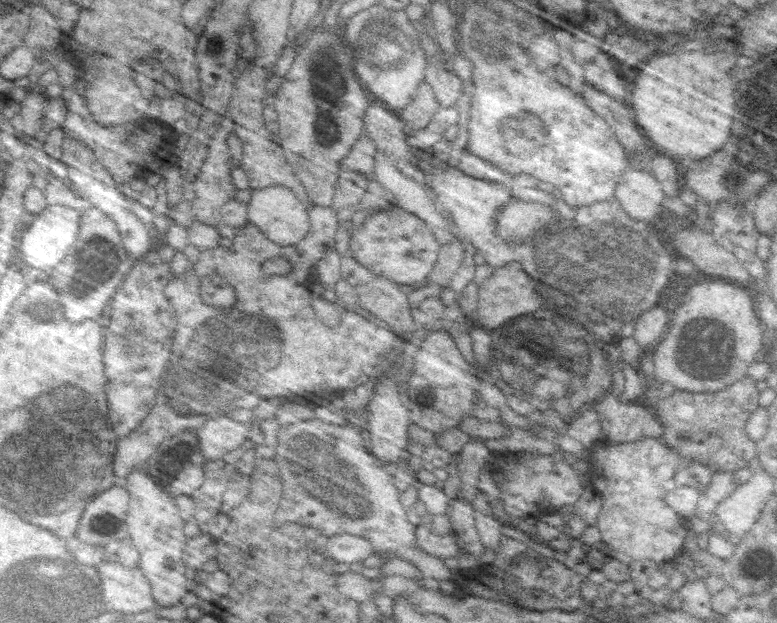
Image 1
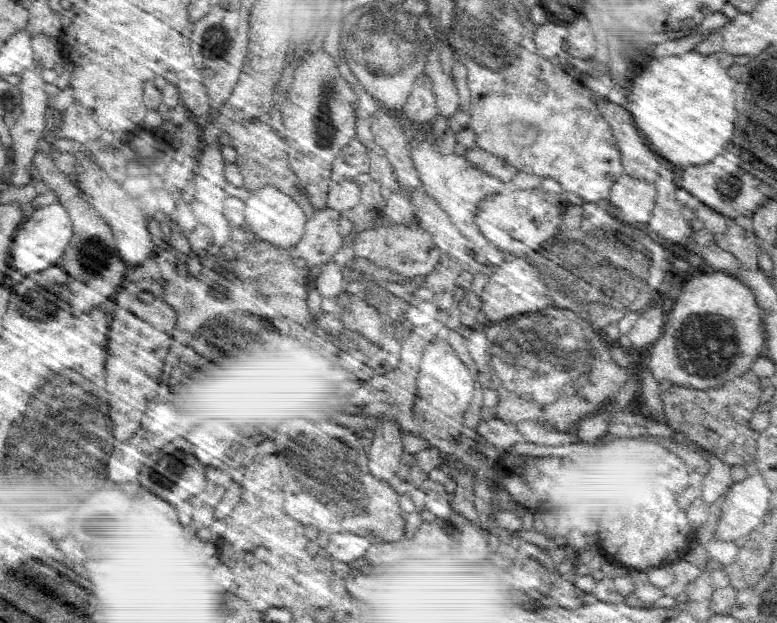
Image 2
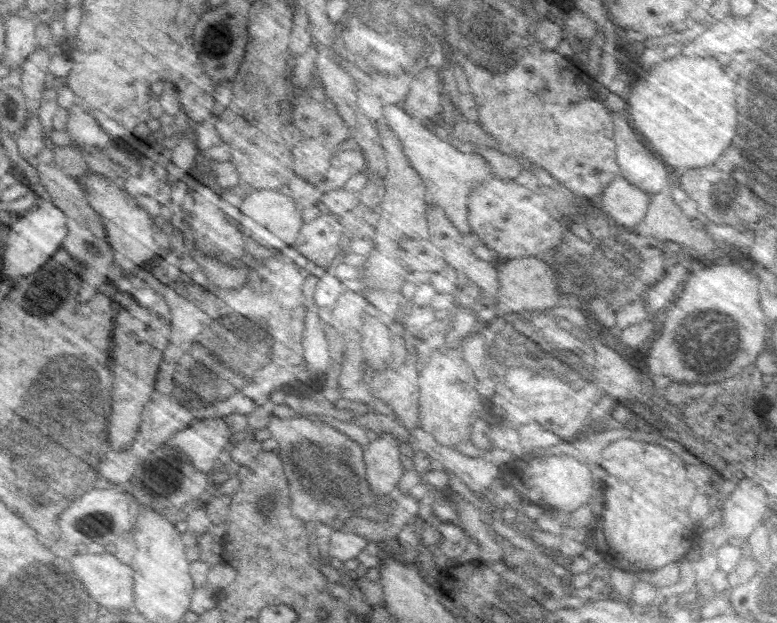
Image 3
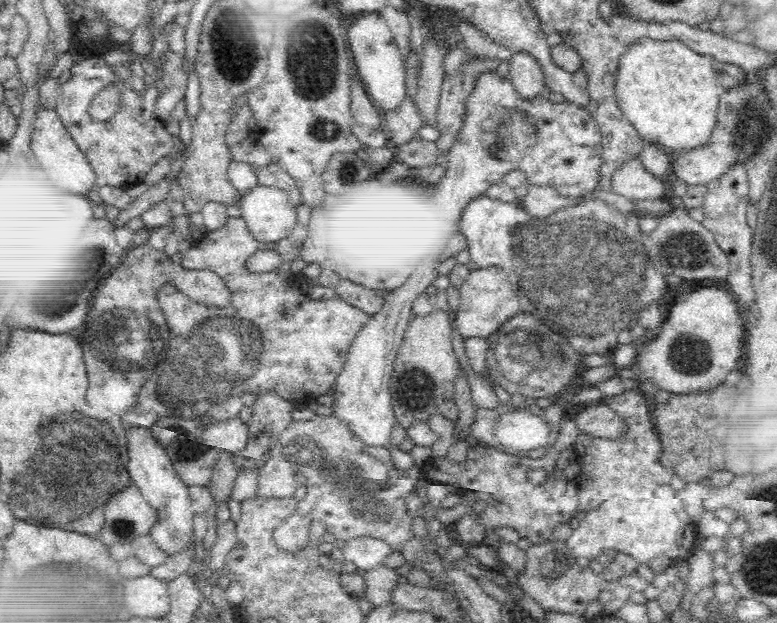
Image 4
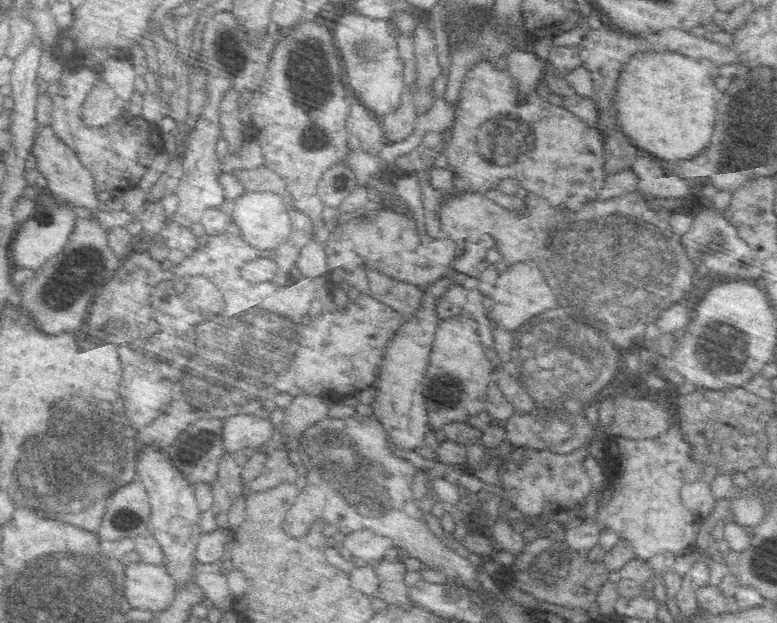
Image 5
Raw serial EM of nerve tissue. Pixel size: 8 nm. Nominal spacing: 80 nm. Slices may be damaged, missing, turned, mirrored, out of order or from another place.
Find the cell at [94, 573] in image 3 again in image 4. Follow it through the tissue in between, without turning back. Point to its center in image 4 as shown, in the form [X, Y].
[147, 597]

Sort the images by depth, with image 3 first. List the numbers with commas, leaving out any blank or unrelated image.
3, 2, 1, 5, 4

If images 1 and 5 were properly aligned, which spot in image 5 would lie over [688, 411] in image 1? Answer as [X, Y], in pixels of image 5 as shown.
[706, 406]

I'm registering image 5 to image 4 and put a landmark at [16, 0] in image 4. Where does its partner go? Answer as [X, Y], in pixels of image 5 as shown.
[12, 7]

